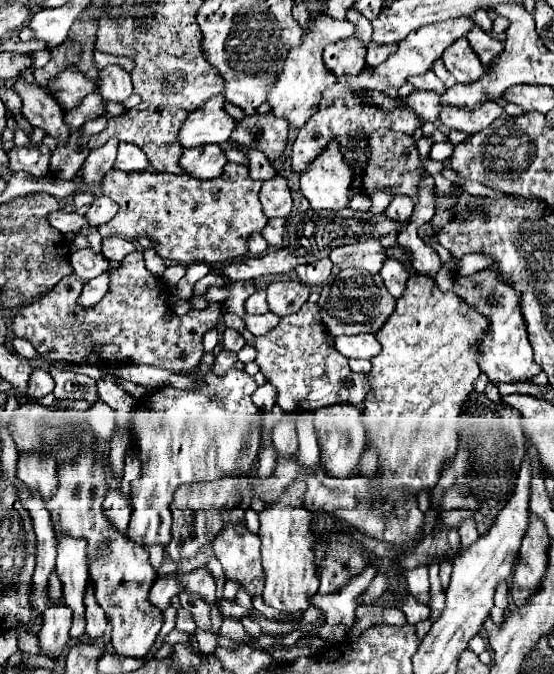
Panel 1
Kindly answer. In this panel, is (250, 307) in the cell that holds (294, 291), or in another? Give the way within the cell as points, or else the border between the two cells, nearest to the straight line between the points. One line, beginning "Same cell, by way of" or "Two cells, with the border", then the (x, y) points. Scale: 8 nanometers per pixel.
Two cells, with the border (265, 291), (266, 300), (269, 306), (269, 313)

